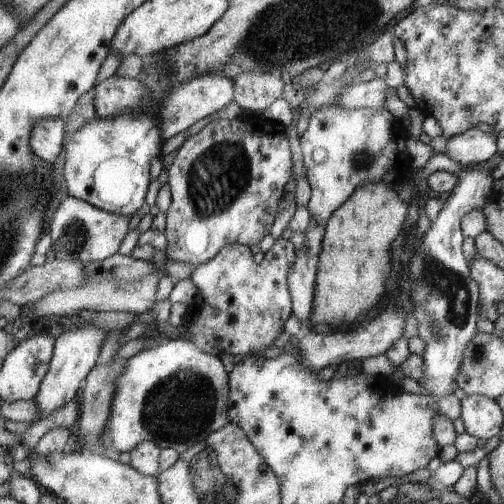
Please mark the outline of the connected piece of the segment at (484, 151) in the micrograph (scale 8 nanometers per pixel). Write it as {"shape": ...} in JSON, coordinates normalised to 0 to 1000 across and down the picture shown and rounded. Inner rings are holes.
{"shape":[[[940,254],[887,276],[881,306],[909,325],[938,331],[972,317],[986,302],[988,266],[960,264]]]}

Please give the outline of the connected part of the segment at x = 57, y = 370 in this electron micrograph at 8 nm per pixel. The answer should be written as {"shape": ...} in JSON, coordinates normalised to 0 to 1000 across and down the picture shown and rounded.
{"shape":[[[171,639],[161,651],[143,651],[109,675],[99,736],[87,746],[83,768],[69,788],[71,802],[79,806],[79,829],[101,825],[115,810],[125,810],[127,802],[155,790],[163,774],[163,758],[198,718],[198,692],[212,667],[214,661],[204,653]]]}

